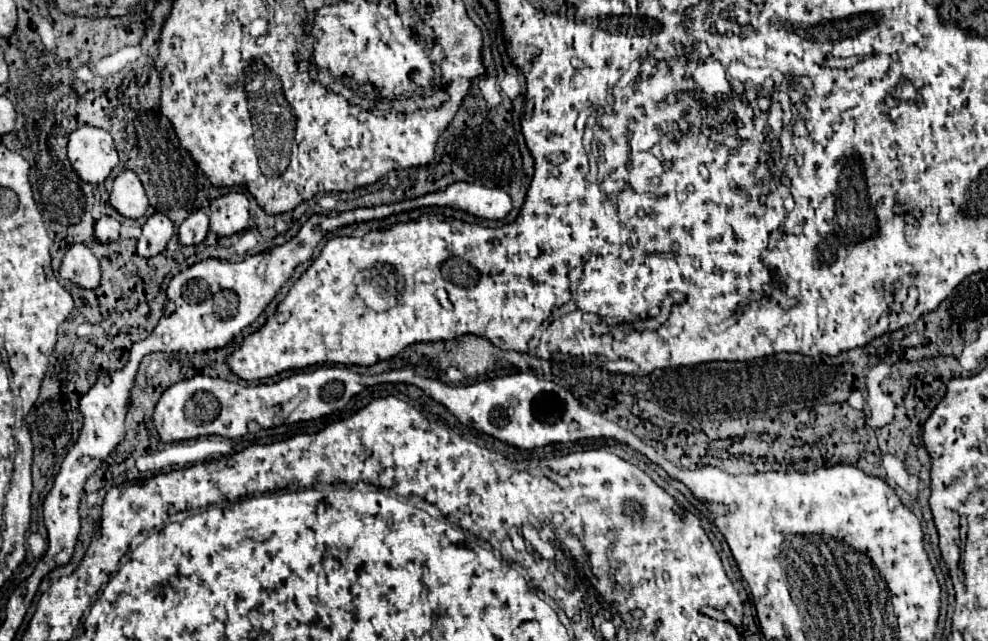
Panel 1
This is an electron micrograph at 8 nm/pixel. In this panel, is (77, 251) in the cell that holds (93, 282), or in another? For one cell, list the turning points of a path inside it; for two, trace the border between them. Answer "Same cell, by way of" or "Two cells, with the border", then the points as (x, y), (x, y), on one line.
Same cell, by way of (83, 267)

